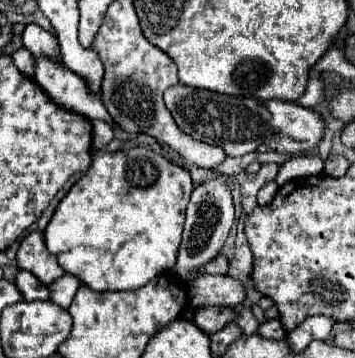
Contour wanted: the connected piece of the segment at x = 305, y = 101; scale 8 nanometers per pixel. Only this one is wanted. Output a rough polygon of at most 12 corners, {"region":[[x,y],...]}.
{"region":[[316,70],[310,72],[308,87],[296,101],[316,107],[326,101],[326,85]]}

